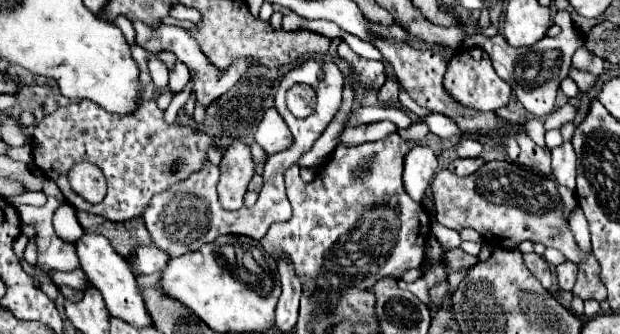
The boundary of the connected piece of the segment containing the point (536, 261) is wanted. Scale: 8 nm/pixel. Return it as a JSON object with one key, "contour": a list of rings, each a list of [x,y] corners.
{"contour":[[[528,253],[528,255],[522,255],[522,257],[524,257],[526,267],[532,271],[532,275],[536,275],[536,277],[540,279],[540,283],[542,283],[546,289],[550,289],[550,285],[554,283],[554,275],[550,273],[548,263],[546,263],[540,255],[536,255],[536,253]]]}

